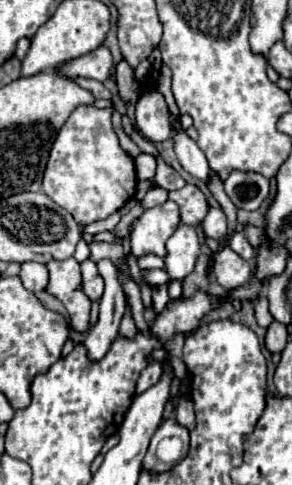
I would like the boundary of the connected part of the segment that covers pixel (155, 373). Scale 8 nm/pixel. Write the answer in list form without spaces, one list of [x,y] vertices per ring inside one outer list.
[[[161,361],[149,363],[149,365],[141,371],[141,377],[137,379],[137,389],[135,389],[135,393],[139,395],[139,393],[147,391],[149,387],[153,387],[153,385],[161,379],[161,375],[163,375],[163,363],[161,363]]]

